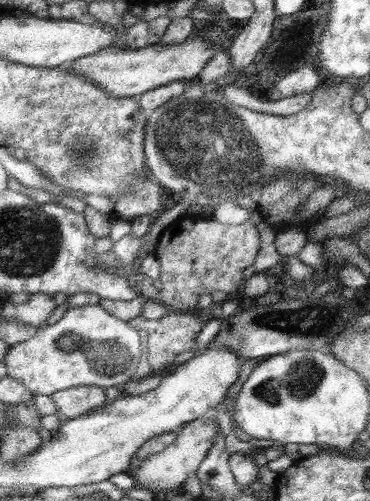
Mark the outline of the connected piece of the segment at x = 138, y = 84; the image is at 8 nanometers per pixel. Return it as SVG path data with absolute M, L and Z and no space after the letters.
M199 37L178 44L157 42L141 48L118 48L111 45L97 53L69 61L63 67L90 79L94 86L105 90L106 94L120 98L135 98L166 83L177 81L189 83L196 80L198 73L215 55L217 49L222 47L214 46Z

